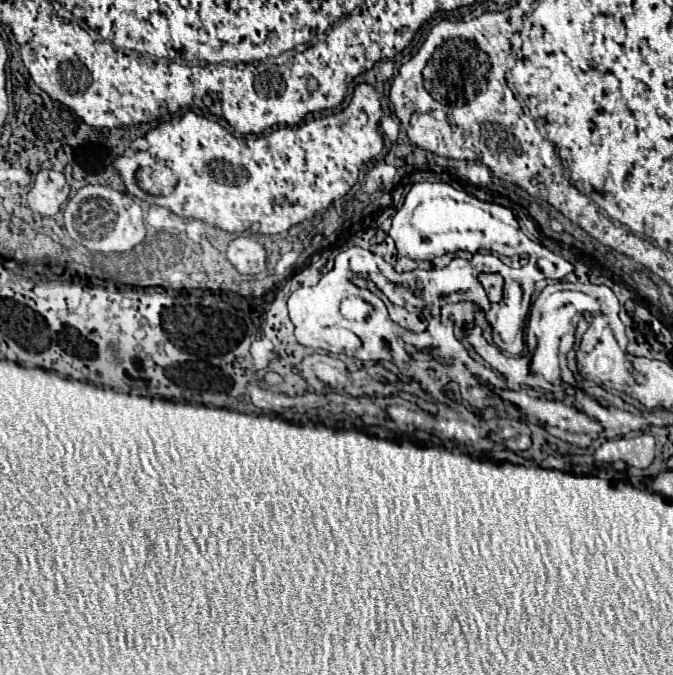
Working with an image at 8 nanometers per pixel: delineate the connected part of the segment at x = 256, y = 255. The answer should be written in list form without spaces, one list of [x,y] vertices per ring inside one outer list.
[[[238,236],[228,244],[226,258],[230,264],[246,276],[254,276],[266,270],[266,250],[252,236]]]

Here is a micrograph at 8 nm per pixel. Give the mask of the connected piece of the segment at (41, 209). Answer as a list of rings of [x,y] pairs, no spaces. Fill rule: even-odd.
[[[40,170],[28,192],[28,206],[42,216],[56,216],[60,206],[68,200],[68,194],[70,186],[62,172]]]

